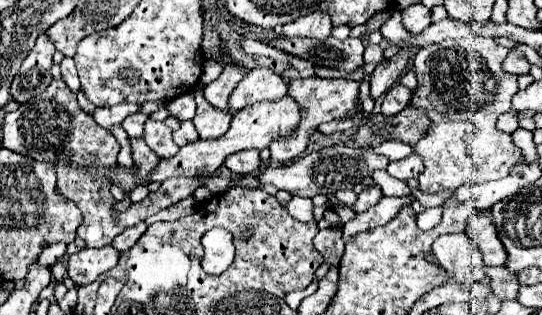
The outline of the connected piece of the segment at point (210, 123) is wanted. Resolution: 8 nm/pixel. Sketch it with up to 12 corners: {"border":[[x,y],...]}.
{"border":[[196,94],[194,126],[202,140],[220,138],[232,114]]}

